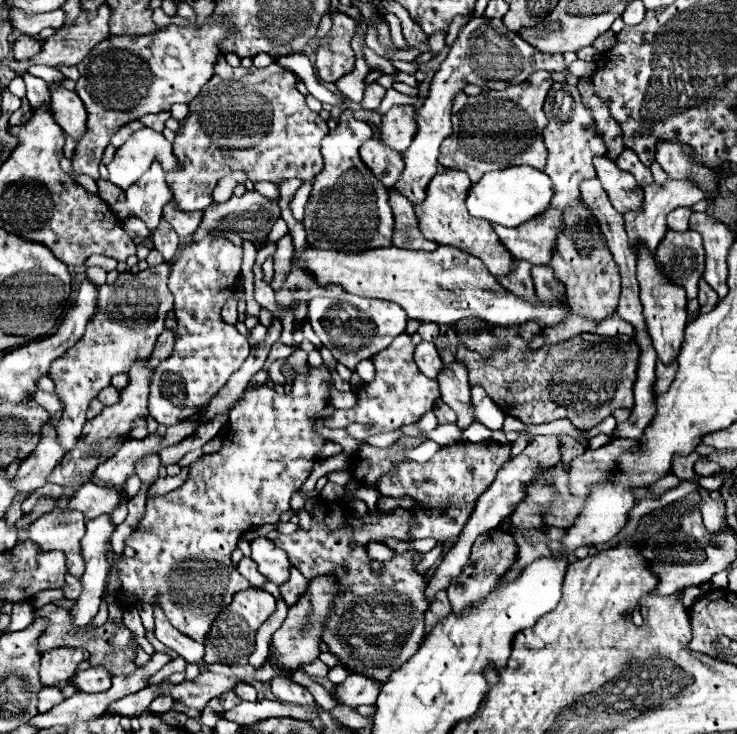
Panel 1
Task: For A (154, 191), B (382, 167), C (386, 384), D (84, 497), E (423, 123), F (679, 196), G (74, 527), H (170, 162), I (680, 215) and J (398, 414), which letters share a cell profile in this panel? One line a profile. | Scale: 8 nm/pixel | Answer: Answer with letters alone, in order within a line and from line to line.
A
B
C J
D
E
F
G
H
I

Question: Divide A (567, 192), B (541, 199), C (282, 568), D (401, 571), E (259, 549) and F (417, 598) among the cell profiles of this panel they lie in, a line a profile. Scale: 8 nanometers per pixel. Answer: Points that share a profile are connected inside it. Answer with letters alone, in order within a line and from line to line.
A
B
C E
D F

